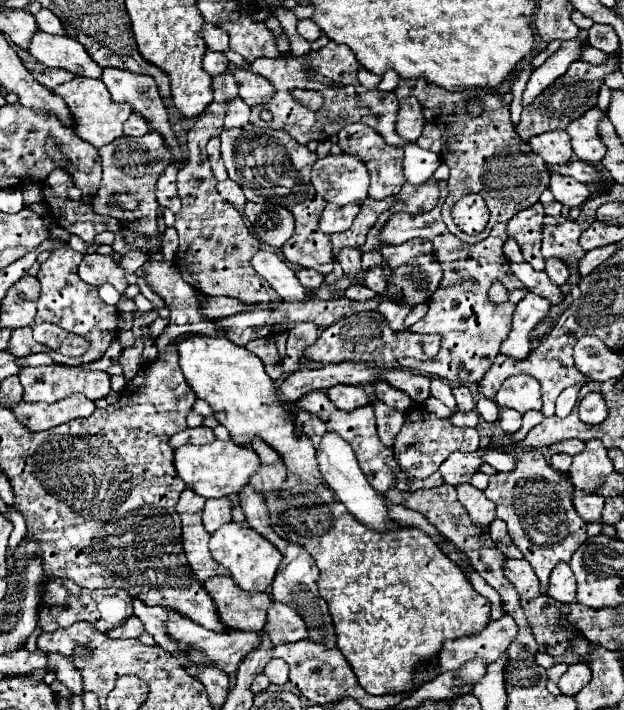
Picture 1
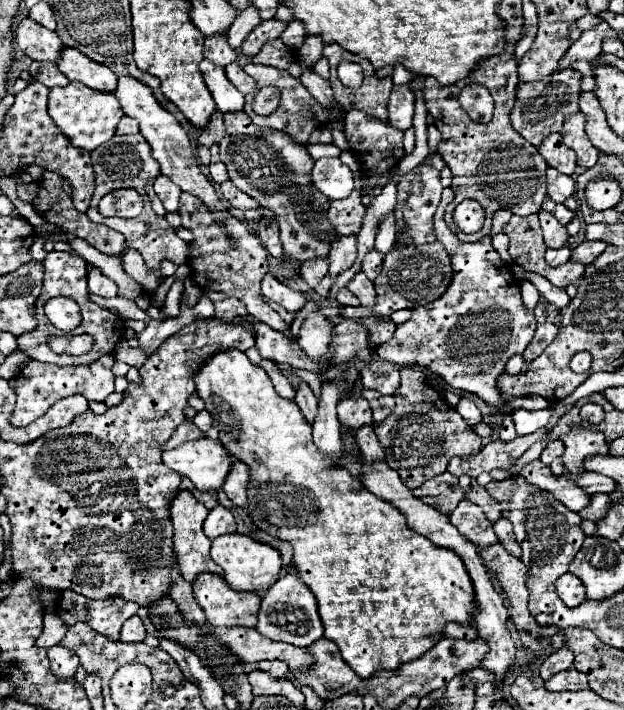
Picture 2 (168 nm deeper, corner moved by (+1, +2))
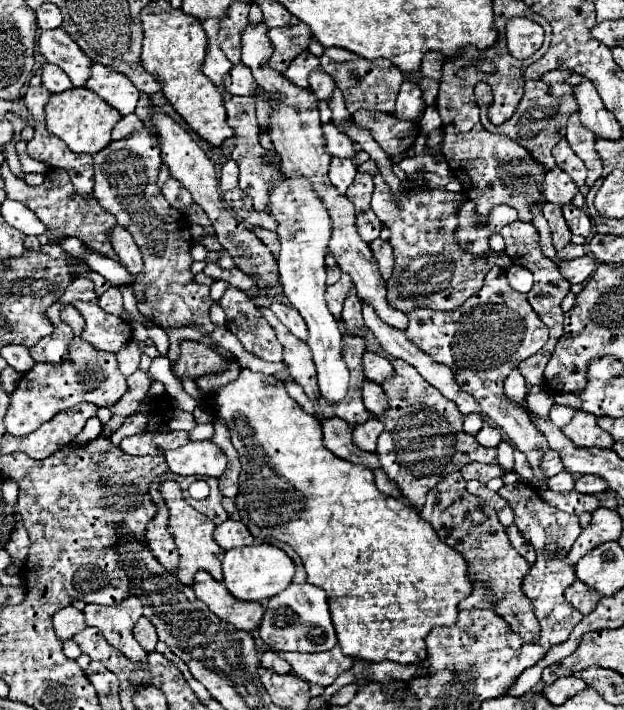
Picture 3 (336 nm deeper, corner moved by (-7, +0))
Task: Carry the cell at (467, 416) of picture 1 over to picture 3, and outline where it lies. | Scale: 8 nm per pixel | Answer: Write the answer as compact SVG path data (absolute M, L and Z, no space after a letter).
M509 442L499 444L499 450L497 450L497 464L503 466L505 474L513 470L513 464L515 464L515 462L513 462L513 446L511 446Z

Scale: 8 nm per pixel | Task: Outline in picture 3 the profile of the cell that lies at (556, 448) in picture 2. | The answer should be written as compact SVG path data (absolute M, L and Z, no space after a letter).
M547 450L543 454L539 466L541 466L541 470L543 470L543 474L547 478L551 478L551 476L555 476L555 474L559 474L563 470L563 464L559 464L559 456L555 456L555 452L551 452L551 450Z

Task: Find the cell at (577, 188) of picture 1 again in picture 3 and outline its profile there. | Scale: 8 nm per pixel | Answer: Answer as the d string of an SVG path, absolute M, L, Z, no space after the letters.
M555 166L551 172L547 172L543 184L539 186L539 192L547 202L553 204L567 204L573 200L573 196L579 192L579 188L573 184L567 172L563 172L559 166Z

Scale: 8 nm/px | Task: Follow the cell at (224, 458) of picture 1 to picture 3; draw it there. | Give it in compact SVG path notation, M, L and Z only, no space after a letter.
M209 440L203 442L187 442L177 450L163 452L169 470L181 476L223 476L227 468L227 458L223 452L211 444Z

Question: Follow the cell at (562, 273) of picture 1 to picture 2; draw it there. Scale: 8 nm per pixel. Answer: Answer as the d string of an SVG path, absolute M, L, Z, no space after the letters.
M563 246L563 248L557 248L557 250L547 250L545 252L545 260L553 268L565 264L569 258L571 258L571 246Z

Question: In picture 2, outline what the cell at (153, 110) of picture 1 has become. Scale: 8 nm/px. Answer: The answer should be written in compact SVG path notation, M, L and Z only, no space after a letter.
M119 76L115 96L119 98L123 112L127 116L131 116L131 118L137 118L143 138L151 144L153 158L157 158L157 162L161 164L161 174L169 176L183 192L197 194L199 200L203 200L207 206L213 206L213 210L223 210L225 208L223 202L219 200L215 188L211 186L211 182L205 178L203 170L199 168L199 160L193 154L187 132L181 128L181 124L175 120L175 116L171 112L167 112L167 110L163 110L159 106L159 102L155 100L151 88L147 88L147 84L139 82L139 80L131 78L131 76Z

